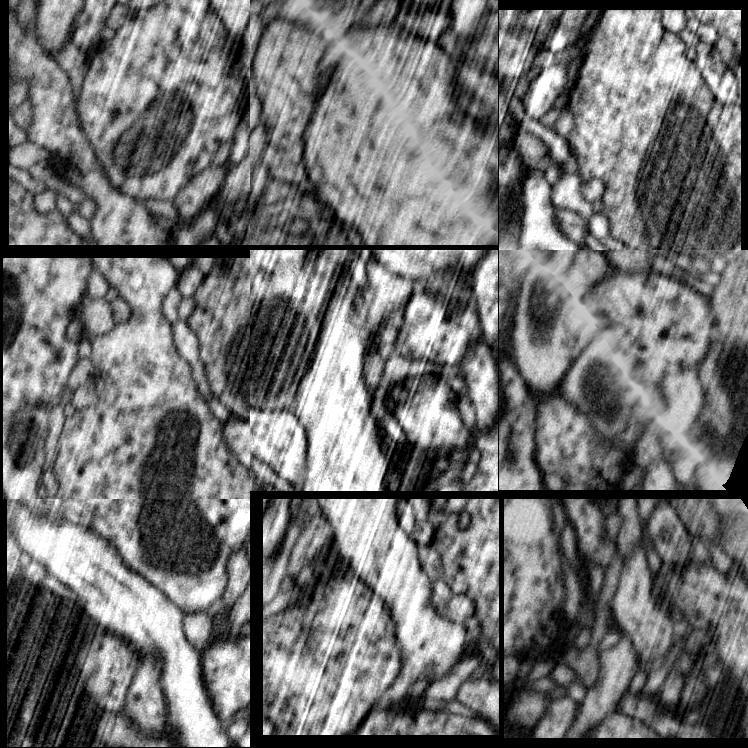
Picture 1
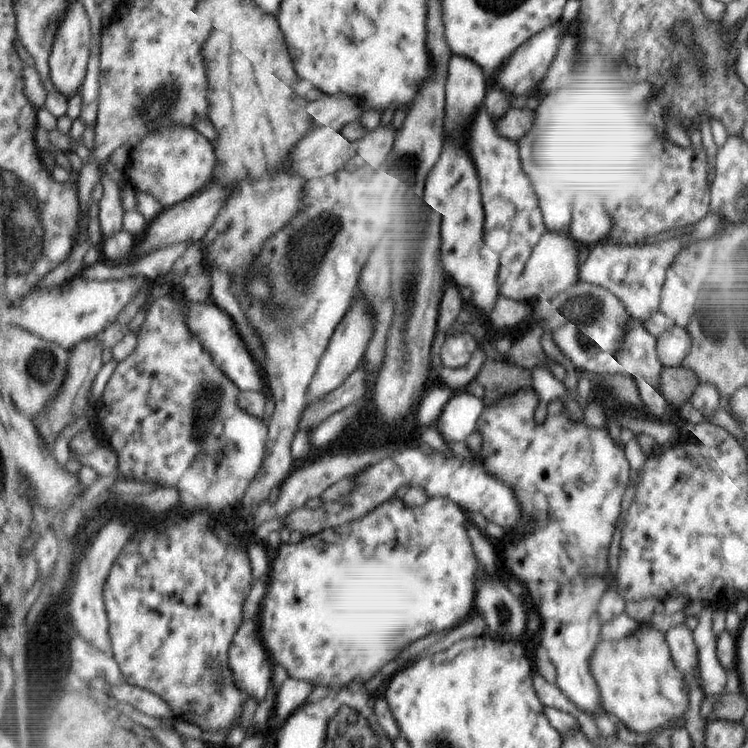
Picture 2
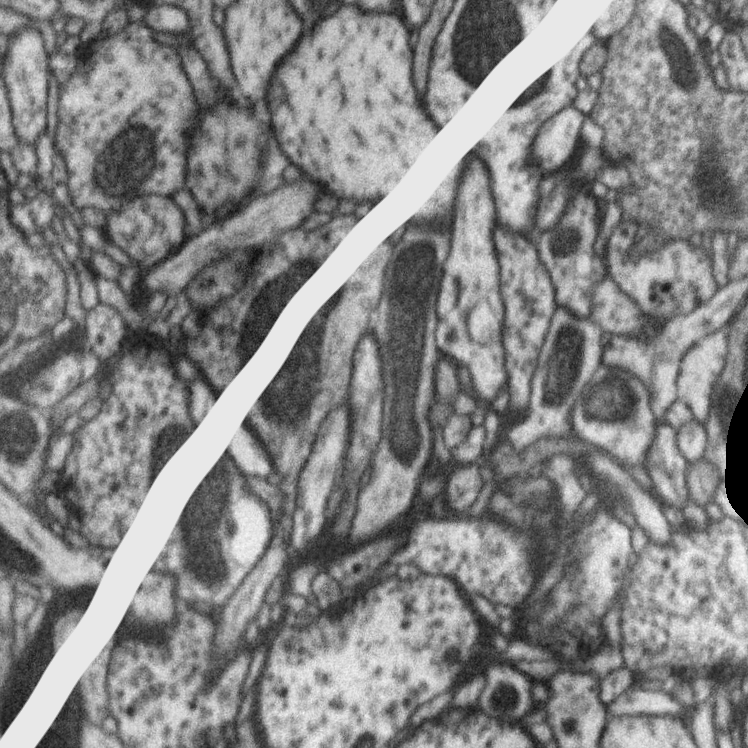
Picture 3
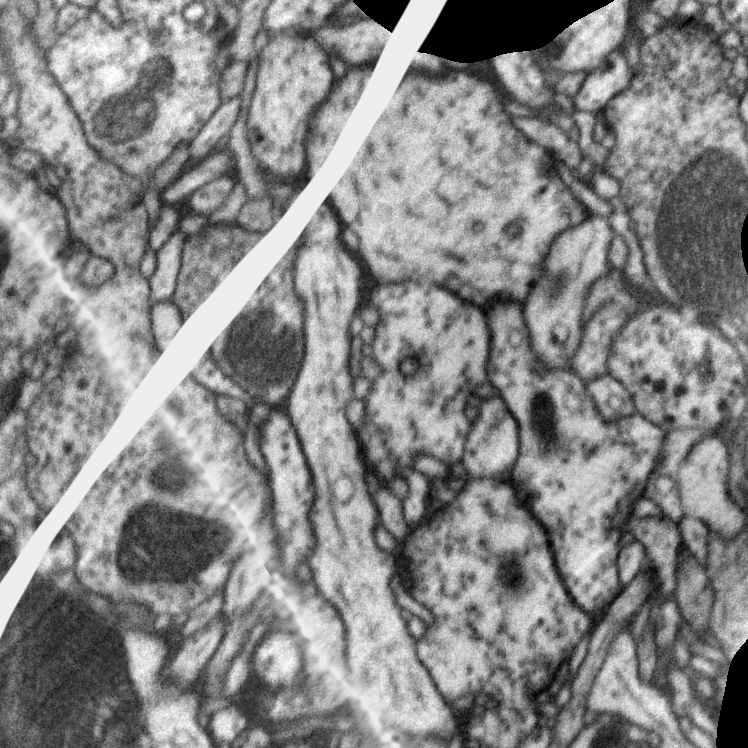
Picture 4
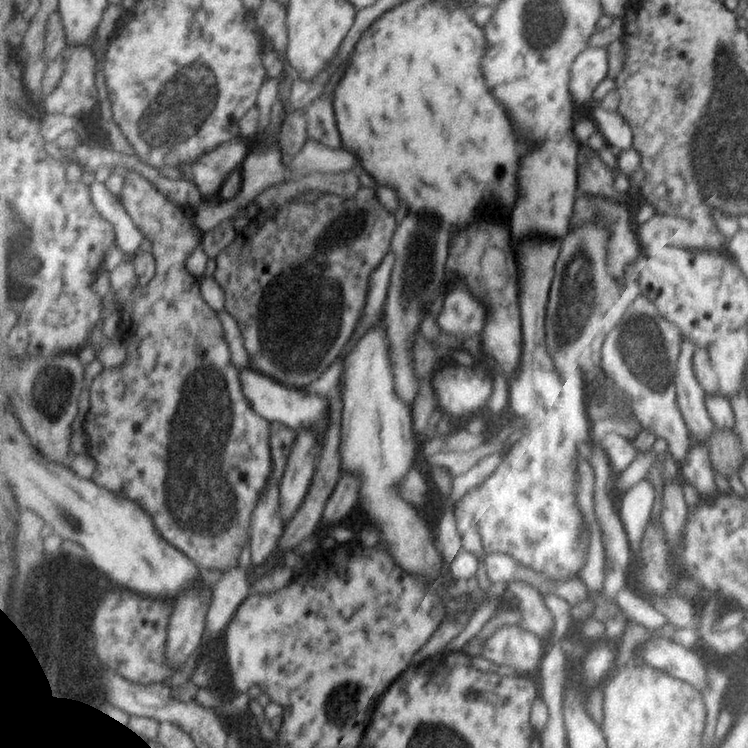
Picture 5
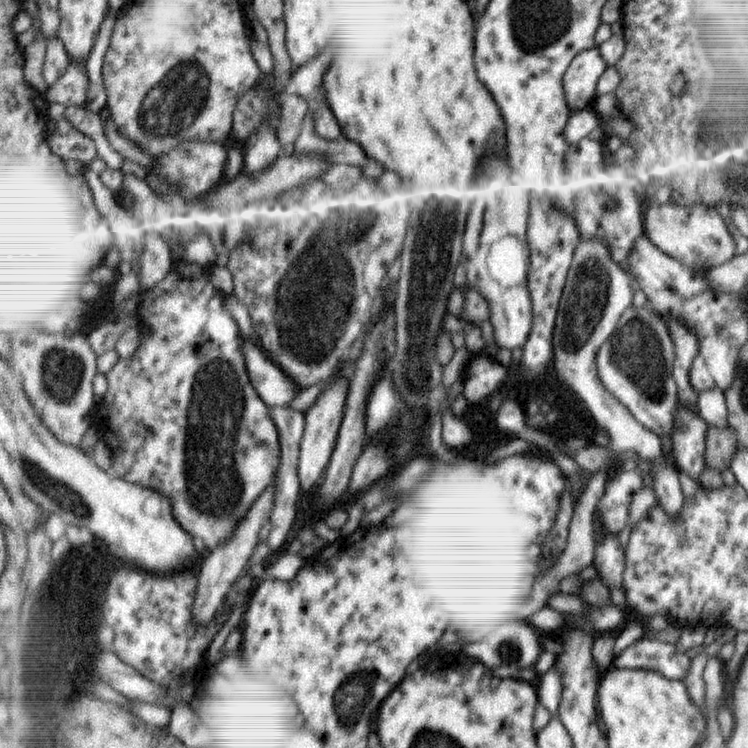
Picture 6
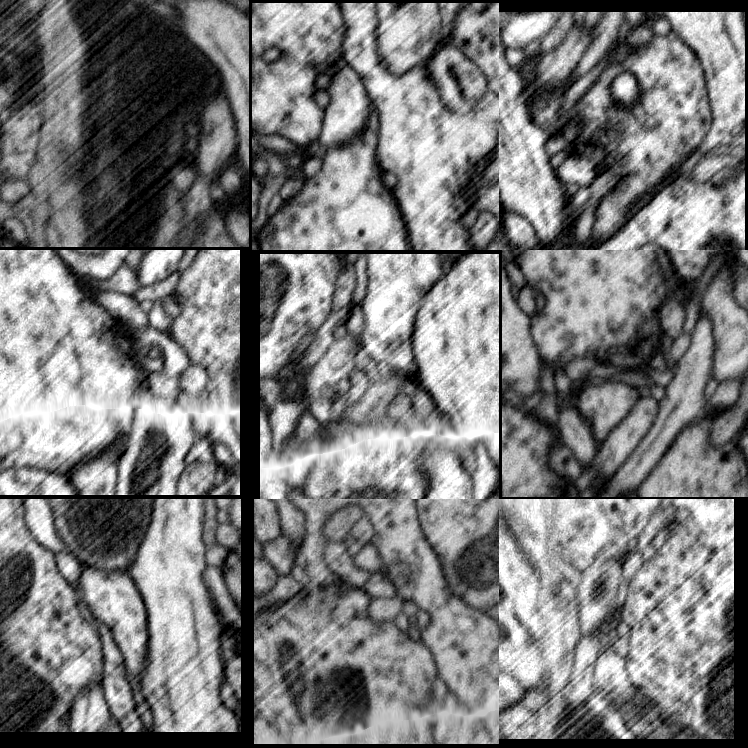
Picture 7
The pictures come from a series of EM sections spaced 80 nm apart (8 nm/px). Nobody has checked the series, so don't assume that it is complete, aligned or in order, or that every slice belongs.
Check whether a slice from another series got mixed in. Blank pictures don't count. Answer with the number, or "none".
none

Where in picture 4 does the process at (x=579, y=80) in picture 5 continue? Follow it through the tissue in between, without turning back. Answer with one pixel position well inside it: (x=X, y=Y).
(x=605, y=82)

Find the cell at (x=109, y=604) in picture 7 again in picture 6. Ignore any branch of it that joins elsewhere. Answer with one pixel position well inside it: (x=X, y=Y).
(x=278, y=390)

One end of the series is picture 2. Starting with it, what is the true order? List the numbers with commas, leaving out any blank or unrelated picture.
2, 3, 6, 5, 1, 7, 4

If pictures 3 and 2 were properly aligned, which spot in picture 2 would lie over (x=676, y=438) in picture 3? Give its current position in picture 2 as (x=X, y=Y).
(x=661, y=350)

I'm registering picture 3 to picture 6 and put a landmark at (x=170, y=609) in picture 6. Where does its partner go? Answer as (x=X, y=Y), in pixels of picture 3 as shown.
(x=174, y=691)

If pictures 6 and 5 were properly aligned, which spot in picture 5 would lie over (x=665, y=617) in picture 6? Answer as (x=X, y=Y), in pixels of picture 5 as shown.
(x=664, y=609)

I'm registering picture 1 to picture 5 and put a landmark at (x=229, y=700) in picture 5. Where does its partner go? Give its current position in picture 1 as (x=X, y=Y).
(x=203, y=733)

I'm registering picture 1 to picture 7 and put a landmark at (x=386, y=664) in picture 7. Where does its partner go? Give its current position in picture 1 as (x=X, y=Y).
(x=46, y=268)

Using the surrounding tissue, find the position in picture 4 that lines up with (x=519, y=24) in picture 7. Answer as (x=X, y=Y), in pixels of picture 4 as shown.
(x=172, y=587)

